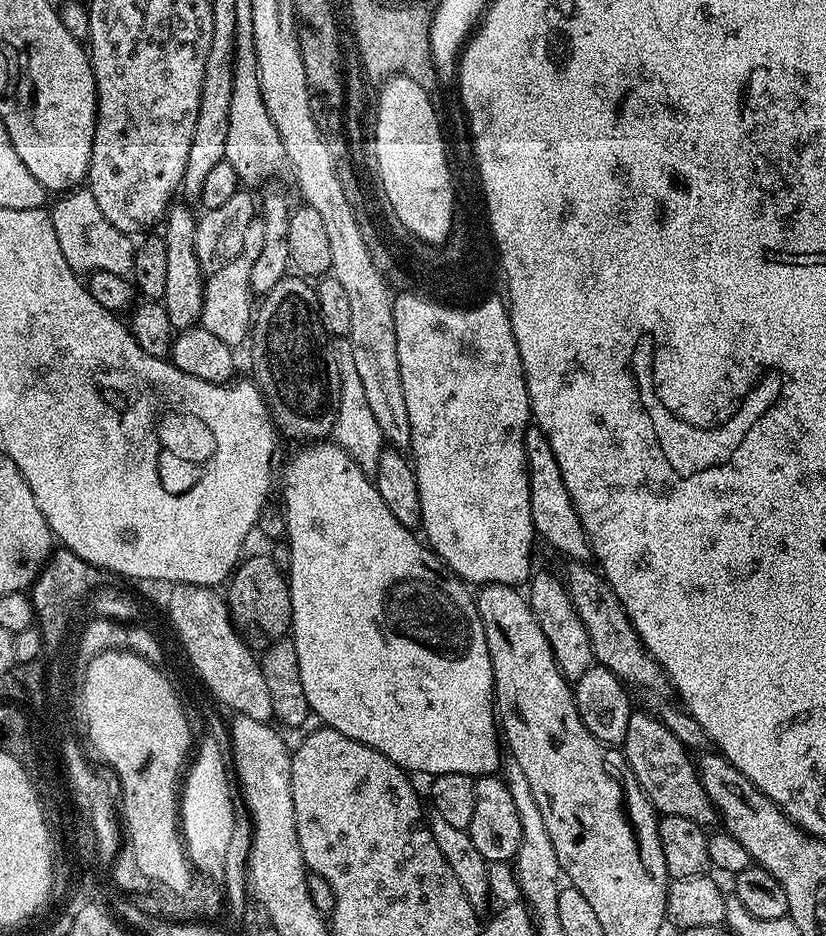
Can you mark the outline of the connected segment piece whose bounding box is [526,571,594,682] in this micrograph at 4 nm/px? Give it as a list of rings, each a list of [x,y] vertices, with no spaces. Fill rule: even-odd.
[[[538,572],[531,577],[526,588],[528,604],[534,610],[534,618],[538,618],[538,626],[542,626],[542,634],[546,634],[546,642],[550,642],[550,650],[554,650],[554,658],[562,674],[570,682],[575,682],[594,664],[590,634],[586,634],[586,626],[582,626],[578,610],[574,610],[563,579],[559,575],[551,576],[548,572]]]

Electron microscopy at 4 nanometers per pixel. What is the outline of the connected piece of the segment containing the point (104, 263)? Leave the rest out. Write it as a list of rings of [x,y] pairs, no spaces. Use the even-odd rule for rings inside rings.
[[[79,188],[59,197],[50,210],[58,244],[66,262],[78,274],[104,271],[129,275],[133,266],[135,243],[125,232],[118,230],[98,207],[91,191]]]

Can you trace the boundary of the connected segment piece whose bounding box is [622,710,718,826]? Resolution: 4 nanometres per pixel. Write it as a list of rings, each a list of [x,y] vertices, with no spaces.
[[[633,711],[630,722],[626,722],[622,751],[638,786],[660,816],[690,818],[690,822],[701,826],[717,823],[716,807],[702,786],[693,753],[684,747],[657,715],[651,711]]]

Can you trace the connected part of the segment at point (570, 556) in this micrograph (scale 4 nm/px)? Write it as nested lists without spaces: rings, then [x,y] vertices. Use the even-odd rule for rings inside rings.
[[[528,427],[524,431],[524,449],[530,482],[530,514],[535,535],[539,539],[541,536],[554,551],[561,552],[566,558],[565,561],[591,561],[593,554],[588,535],[574,510],[570,490],[566,490],[566,482],[562,482],[562,470],[558,470],[558,458],[554,458],[554,450],[550,450],[546,434],[542,434],[538,427]]]

